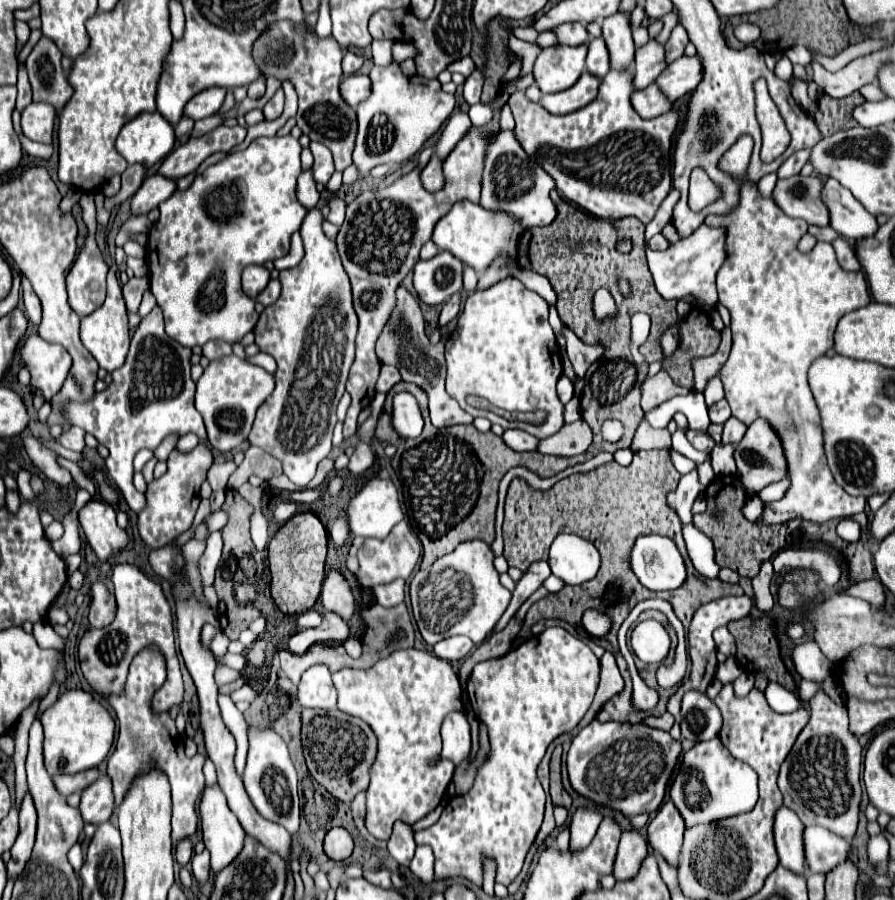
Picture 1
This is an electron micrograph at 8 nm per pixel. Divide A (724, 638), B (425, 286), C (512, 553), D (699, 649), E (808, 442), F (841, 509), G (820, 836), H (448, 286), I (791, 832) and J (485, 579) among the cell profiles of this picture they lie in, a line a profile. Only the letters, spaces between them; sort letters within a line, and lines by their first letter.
A
B H
C
D
E F
G
I
J

